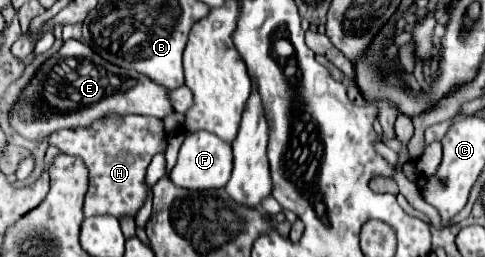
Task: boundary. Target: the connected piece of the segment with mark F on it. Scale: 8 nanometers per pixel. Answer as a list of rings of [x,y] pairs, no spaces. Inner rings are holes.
[[[200,130],[186,136],[178,154],[178,162],[170,172],[170,180],[186,190],[214,190],[226,186],[226,182],[230,180],[230,172],[232,172],[232,148],[224,144],[216,134]]]

